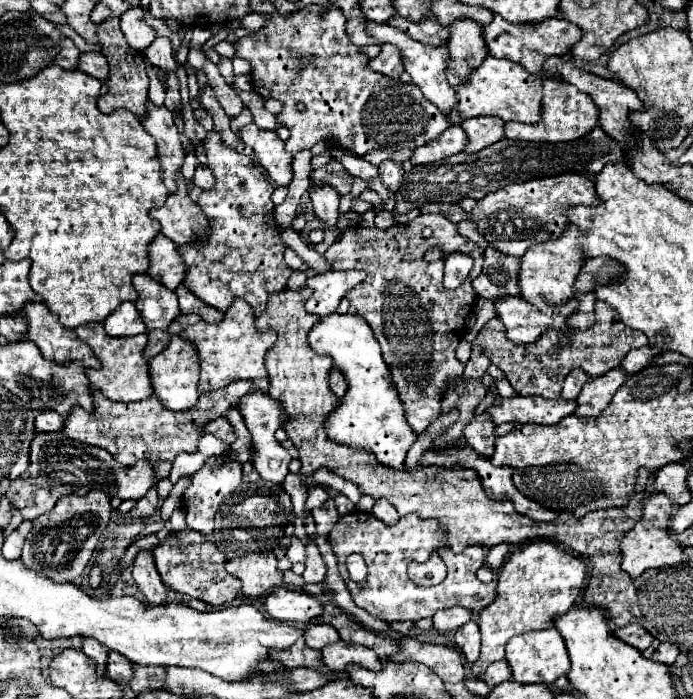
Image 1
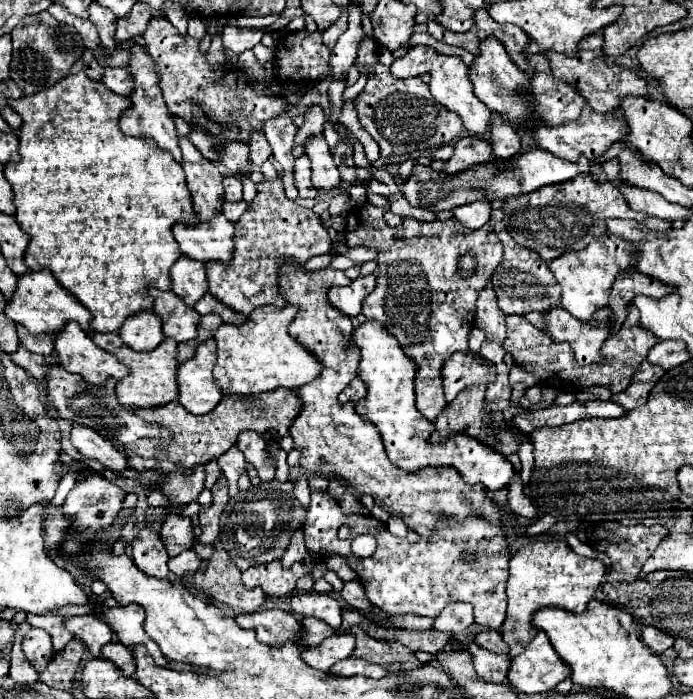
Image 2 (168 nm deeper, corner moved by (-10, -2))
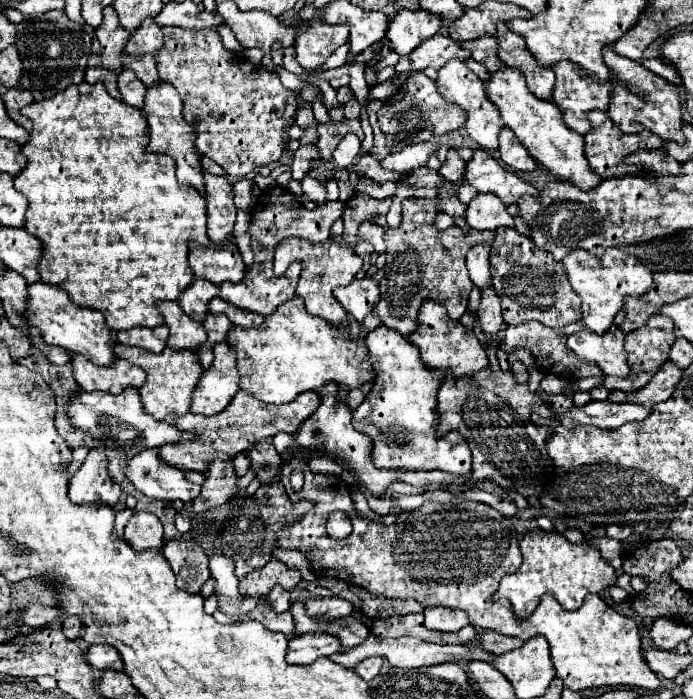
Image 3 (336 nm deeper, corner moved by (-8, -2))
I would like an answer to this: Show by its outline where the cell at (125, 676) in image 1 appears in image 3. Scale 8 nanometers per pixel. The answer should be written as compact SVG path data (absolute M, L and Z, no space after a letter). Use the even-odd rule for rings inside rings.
M90 645L86 653L86 661L96 667L96 669L114 669L114 671L124 671L122 657L118 651L110 645Z

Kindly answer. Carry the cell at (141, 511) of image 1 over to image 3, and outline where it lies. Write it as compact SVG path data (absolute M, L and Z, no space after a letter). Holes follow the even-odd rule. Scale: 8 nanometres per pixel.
M166 543L162 547L166 561L170 563L178 587L190 593L200 593L202 583L210 577L208 555L198 543Z

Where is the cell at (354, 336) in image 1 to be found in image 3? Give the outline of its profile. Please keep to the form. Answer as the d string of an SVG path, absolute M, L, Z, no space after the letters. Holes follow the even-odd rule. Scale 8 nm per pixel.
M376 327L366 335L366 347L370 363L376 371L374 387L354 411L354 427L360 433L370 435L374 443L372 459L382 469L410 469L410 471L448 471L454 475L466 475L472 471L472 459L468 443L460 439L448 441L452 449L440 449L442 441L436 437L436 393L442 385L438 371L426 369L416 345L408 343L398 331L390 327Z

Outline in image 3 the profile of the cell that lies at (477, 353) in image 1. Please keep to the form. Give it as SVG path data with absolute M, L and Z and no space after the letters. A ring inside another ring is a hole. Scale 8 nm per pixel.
M476 245L468 251L466 257L466 265L470 271L470 279L474 281L474 285L482 291L484 287L492 287L492 275L490 275L490 245Z

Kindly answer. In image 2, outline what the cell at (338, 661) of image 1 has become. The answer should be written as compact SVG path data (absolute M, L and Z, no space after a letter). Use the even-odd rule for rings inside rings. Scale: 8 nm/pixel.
M336 633L332 639L324 639L320 647L302 649L300 657L314 669L328 671L334 663L350 657L354 651L354 635L352 633Z

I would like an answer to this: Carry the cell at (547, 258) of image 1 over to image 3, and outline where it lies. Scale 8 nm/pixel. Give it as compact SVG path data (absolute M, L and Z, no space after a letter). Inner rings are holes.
M614 249L614 253L606 253L602 259L592 257L586 251L572 251L562 265L574 293L582 299L582 323L594 333L604 333L610 327L618 309L622 309L624 295L644 295L652 283L652 271L636 255L622 249Z

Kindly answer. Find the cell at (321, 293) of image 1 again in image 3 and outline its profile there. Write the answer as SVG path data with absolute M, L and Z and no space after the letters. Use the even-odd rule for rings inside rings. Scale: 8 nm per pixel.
M364 277L354 279L354 283L346 287L334 289L334 297L358 323L362 323L362 319L372 311L374 303L378 303L380 291L378 283L372 277Z

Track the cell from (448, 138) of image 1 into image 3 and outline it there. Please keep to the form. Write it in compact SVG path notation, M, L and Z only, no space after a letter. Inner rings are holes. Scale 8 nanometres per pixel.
M476 149L474 157L466 163L464 183L472 185L478 193L494 193L504 205L516 203L522 195L538 197L540 193L536 187L496 161L486 149Z

